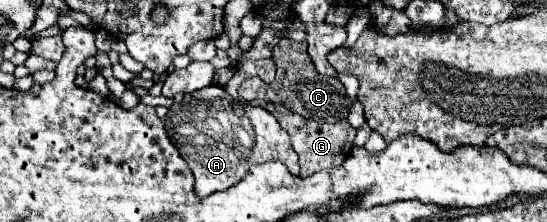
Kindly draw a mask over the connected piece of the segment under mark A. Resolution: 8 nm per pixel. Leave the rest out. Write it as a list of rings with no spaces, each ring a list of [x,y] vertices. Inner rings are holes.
[[[217,84],[183,96],[183,102],[175,102],[165,116],[165,128],[195,176],[195,194],[199,198],[237,184],[253,164],[269,160],[283,162],[293,176],[299,176],[297,152],[275,116],[261,106],[247,106],[233,100]]]

